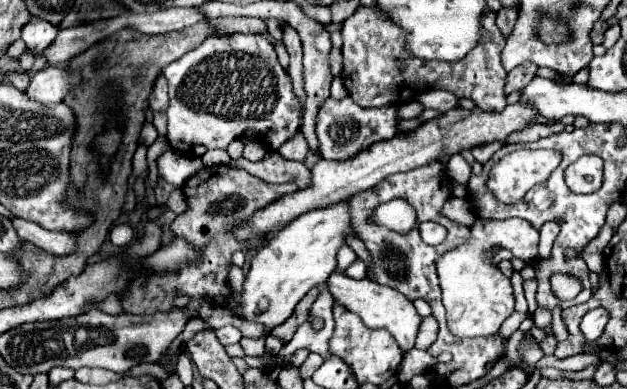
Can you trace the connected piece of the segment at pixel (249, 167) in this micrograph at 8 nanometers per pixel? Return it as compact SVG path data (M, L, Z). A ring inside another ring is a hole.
M270 151L262 161L252 163L244 157L230 161L230 167L234 169L244 169L254 177L260 177L266 183L286 183L292 181L300 189L306 189L310 185L310 169L304 163L298 161L286 161L278 153Z

